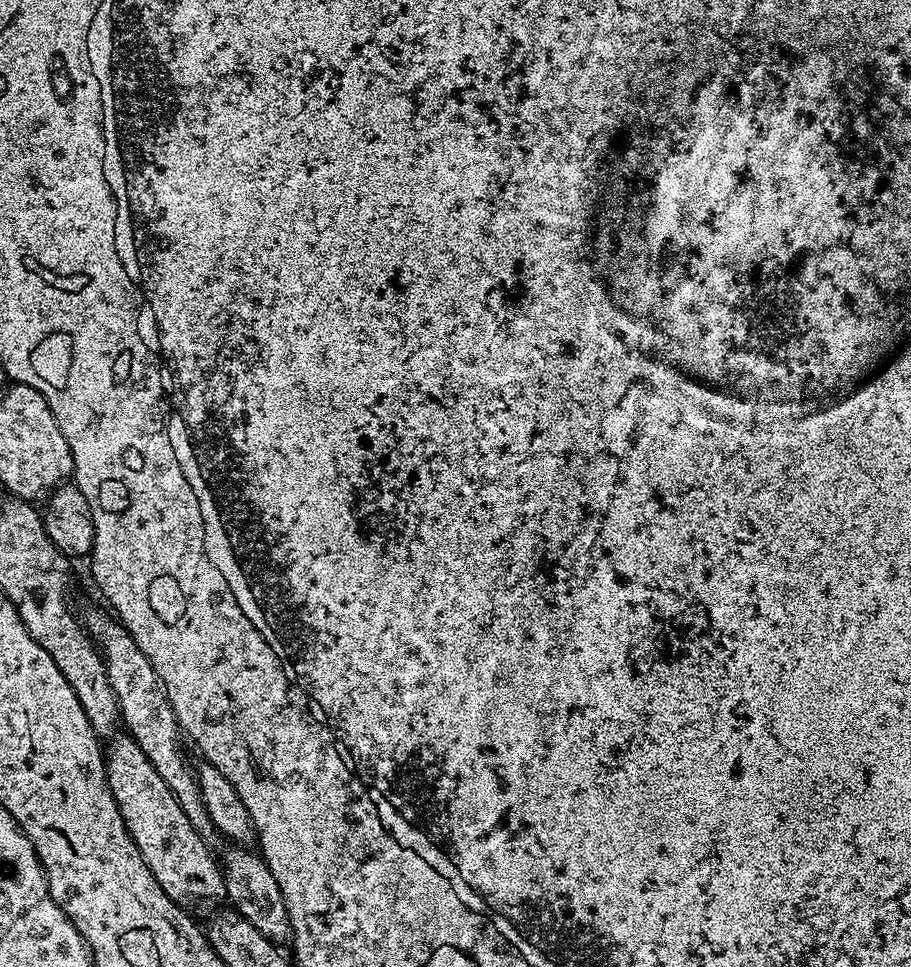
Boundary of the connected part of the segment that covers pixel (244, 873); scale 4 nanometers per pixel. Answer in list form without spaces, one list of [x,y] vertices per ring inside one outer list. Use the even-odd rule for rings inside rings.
[[[228,846],[224,860],[222,856],[222,871],[224,896],[234,911],[242,914],[242,918],[246,918],[246,922],[250,922],[250,926],[258,929],[258,934],[265,936],[272,944],[287,945],[292,938],[290,914],[286,910],[282,890],[278,890],[278,882],[274,882],[274,874],[270,874],[270,866],[263,856],[248,846]]]

